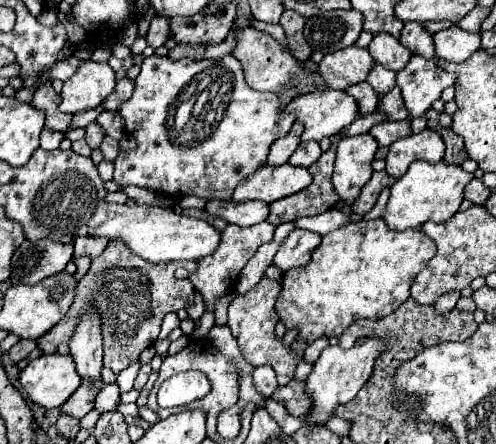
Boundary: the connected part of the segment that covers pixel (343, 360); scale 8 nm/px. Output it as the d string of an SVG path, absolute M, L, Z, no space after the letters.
M366 337L364 341L356 343L352 349L342 349L340 345L330 345L322 351L320 359L316 361L314 371L308 377L308 385L306 391L314 401L314 407L310 411L310 415L306 417L308 423L318 423L324 425L328 419L334 417L334 409L346 401L352 401L356 397L356 393L366 385L366 381L372 377L374 371L374 363L376 359L388 349L390 345L386 343L386 339L380 337Z

